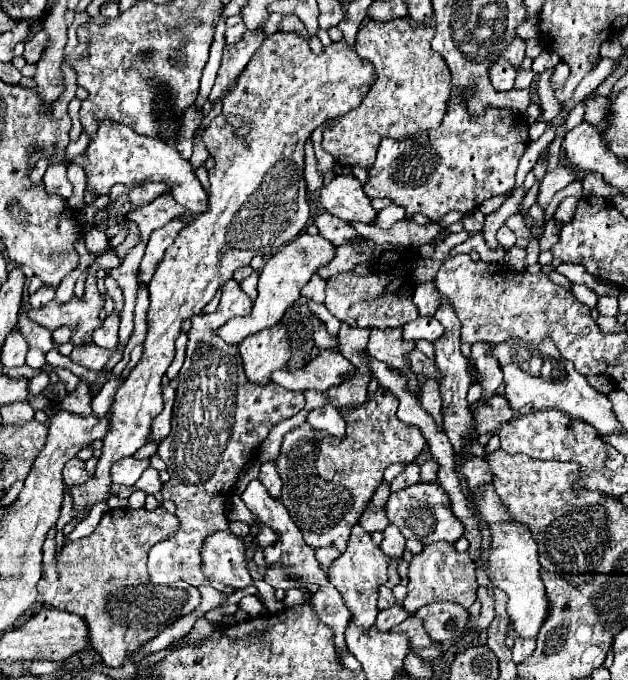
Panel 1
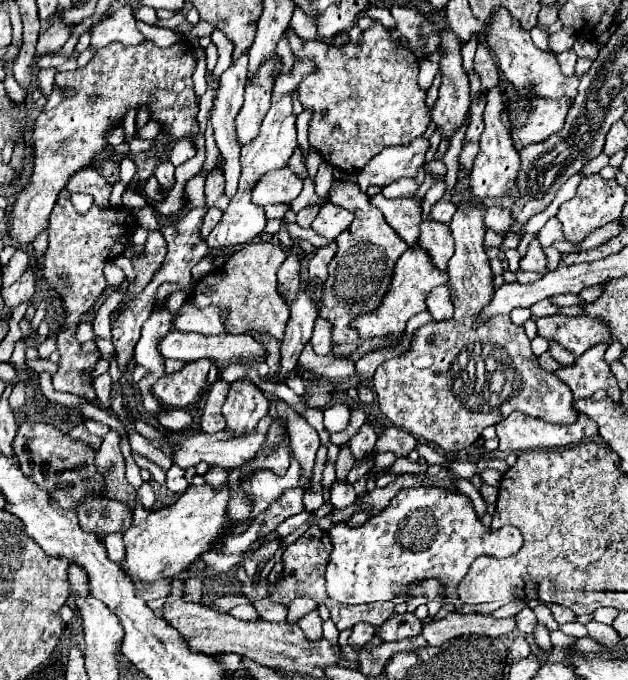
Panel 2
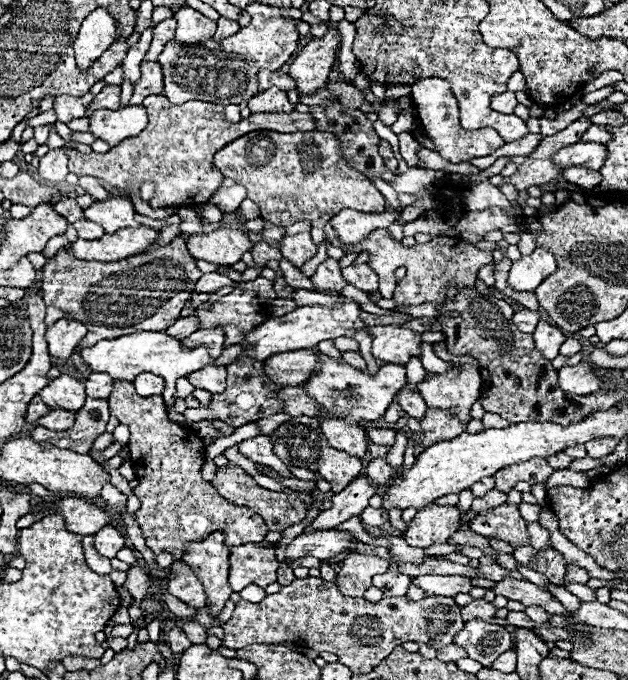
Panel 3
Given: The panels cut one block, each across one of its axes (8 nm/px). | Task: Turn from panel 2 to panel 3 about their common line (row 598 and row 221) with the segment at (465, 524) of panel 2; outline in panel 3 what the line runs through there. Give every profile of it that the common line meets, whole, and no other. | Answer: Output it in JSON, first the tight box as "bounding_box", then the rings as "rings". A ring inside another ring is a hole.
{"bounding_box":[332,208,396,244],"rings":[[[344,208],[340,210],[340,214],[336,214],[336,218],[332,220],[332,226],[344,244],[356,244],[378,226],[388,226],[394,220],[396,220],[396,214],[390,214],[390,212],[366,214],[366,212],[354,212],[350,208]]]}

